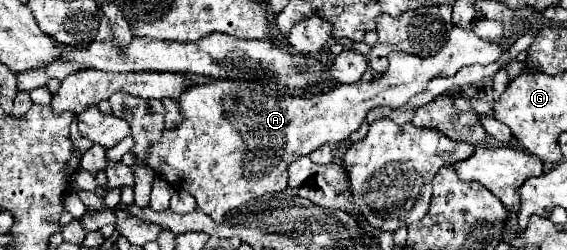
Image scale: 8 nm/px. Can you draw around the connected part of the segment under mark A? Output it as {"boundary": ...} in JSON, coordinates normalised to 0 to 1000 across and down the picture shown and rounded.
{"boundary":[[[801,104],[794,120],[794,160],[780,184],[780,200],[758,232],[737,232],[716,208],[691,208],[684,224],[684,288],[660,312],[656,328],[628,328],[628,336],[607,336],[593,344],[589,368],[557,384],[557,392],[536,392],[511,376],[497,360],[497,344],[473,336],[473,328],[444,328],[444,320],[377,320],[367,312],[367,328],[335,344],[317,384],[317,432],[321,432],[321,496],[303,520],[289,520],[286,552],[265,584],[257,608],[257,656],[279,696],[289,704],[310,760],[328,768],[342,784],[346,840],[356,840],[360,856],[370,856],[377,888],[392,888],[399,848],[420,832],[427,808],[437,808],[444,792],[504,760],[508,744],[508,664],[529,624],[540,624],[554,600],[561,600],[571,576],[589,576],[614,560],[621,528],[635,512],[635,496],[646,480],[649,440],[667,424],[688,424],[705,432],[713,424],[727,384],[741,376],[751,352],[751,328],[769,304],[801,304],[815,264],[832,256],[868,256],[875,248],[892,200],[899,192],[896,168],[871,168],[847,152],[832,112]]]}

